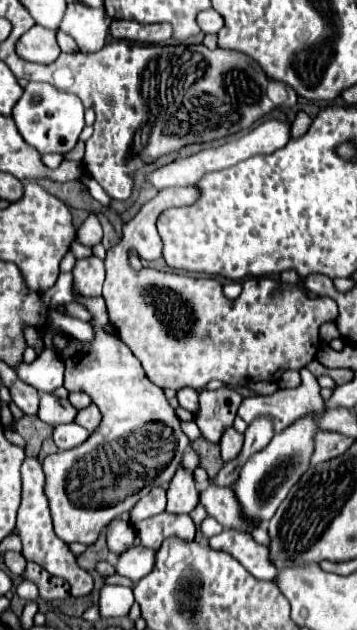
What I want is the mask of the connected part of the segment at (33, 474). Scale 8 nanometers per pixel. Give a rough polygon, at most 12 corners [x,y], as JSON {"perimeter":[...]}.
{"perimeter":[[37,458],[21,466],[17,532],[23,556],[71,586],[93,592],[93,578],[55,534],[45,474]]}

